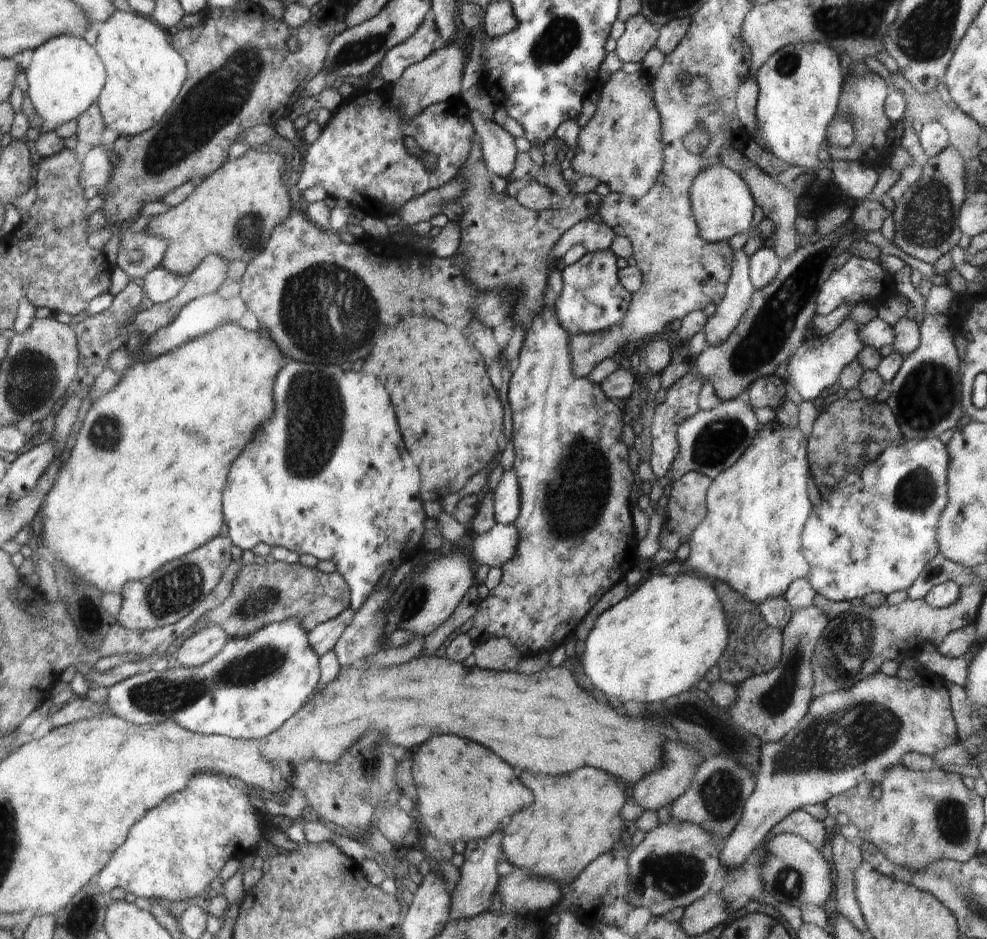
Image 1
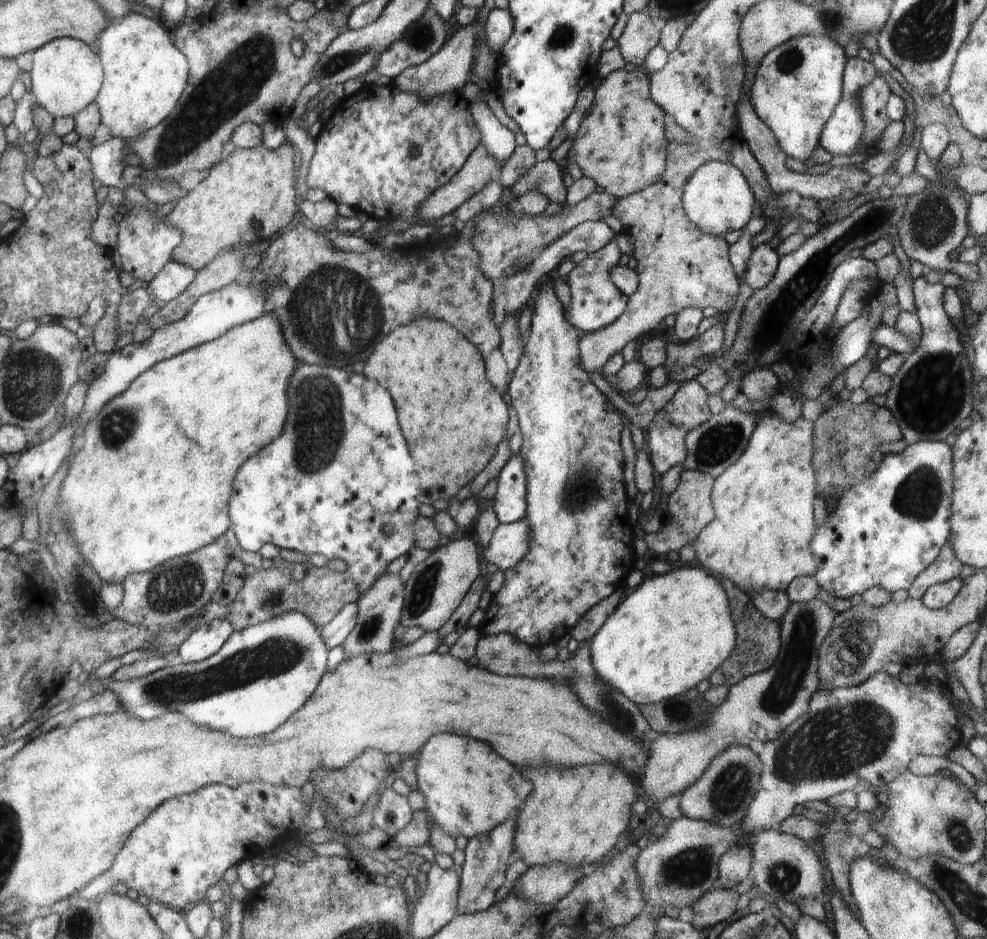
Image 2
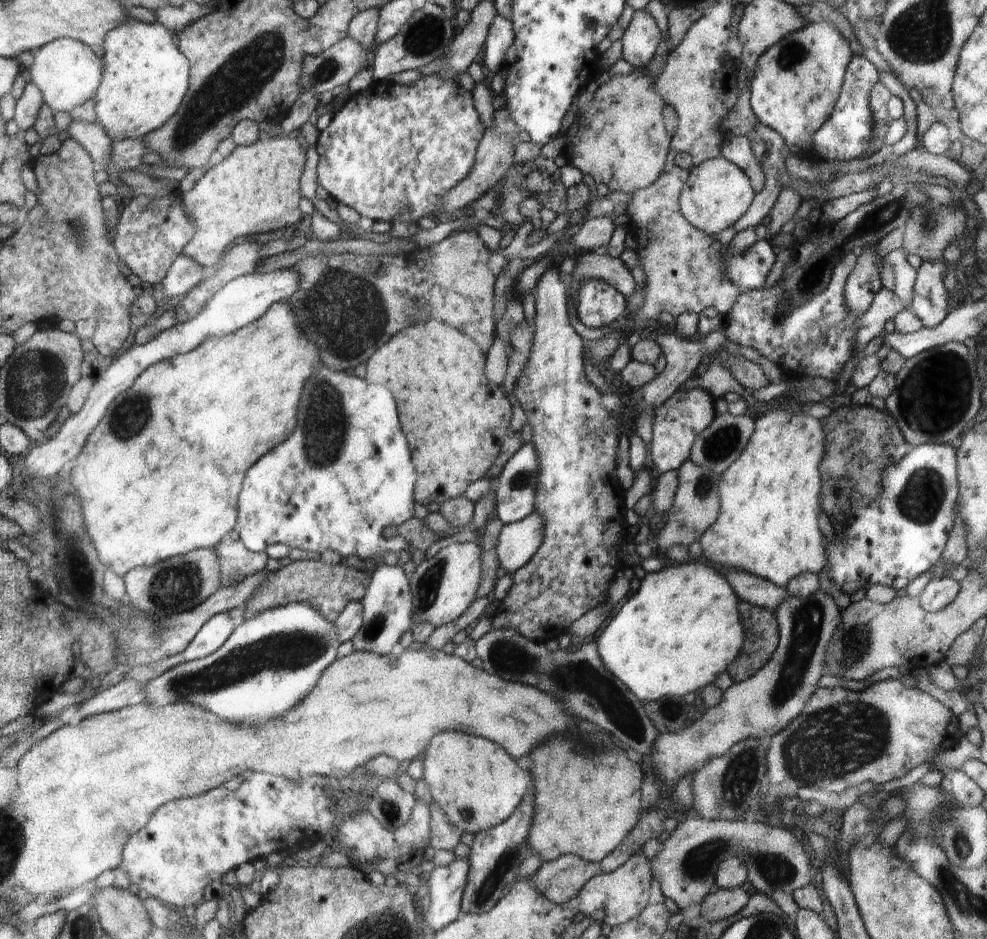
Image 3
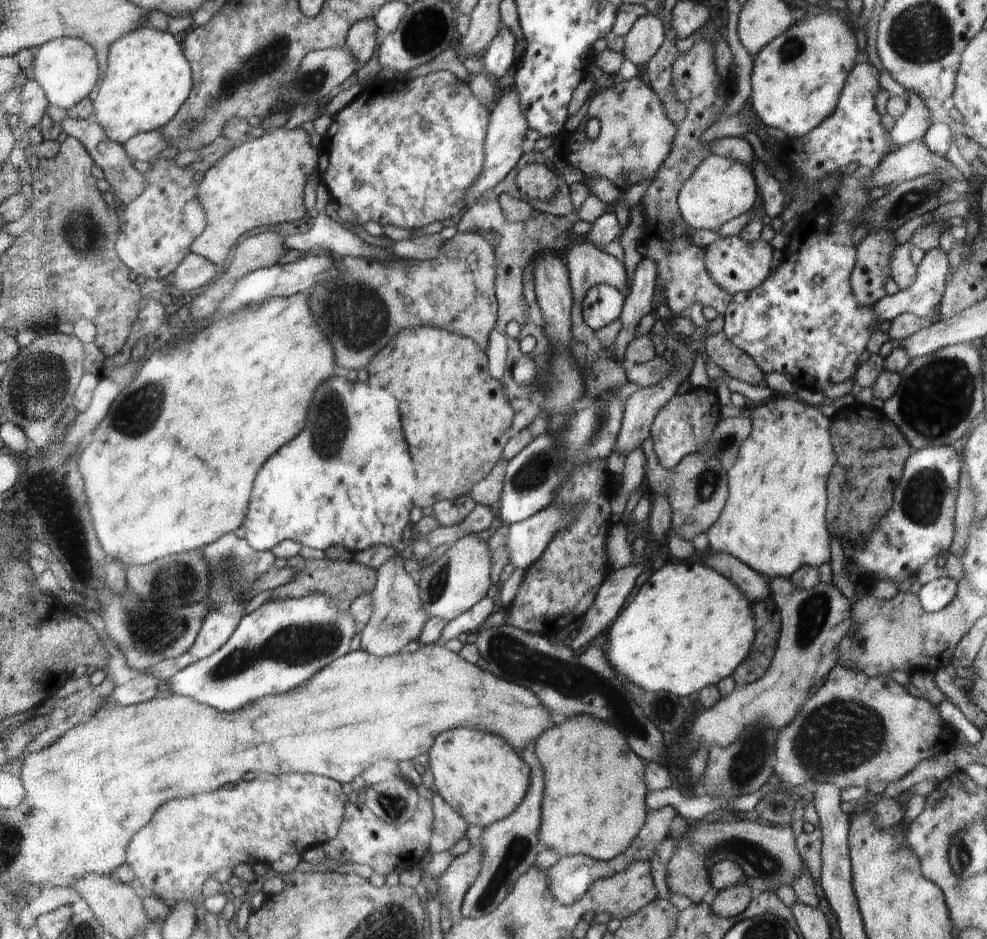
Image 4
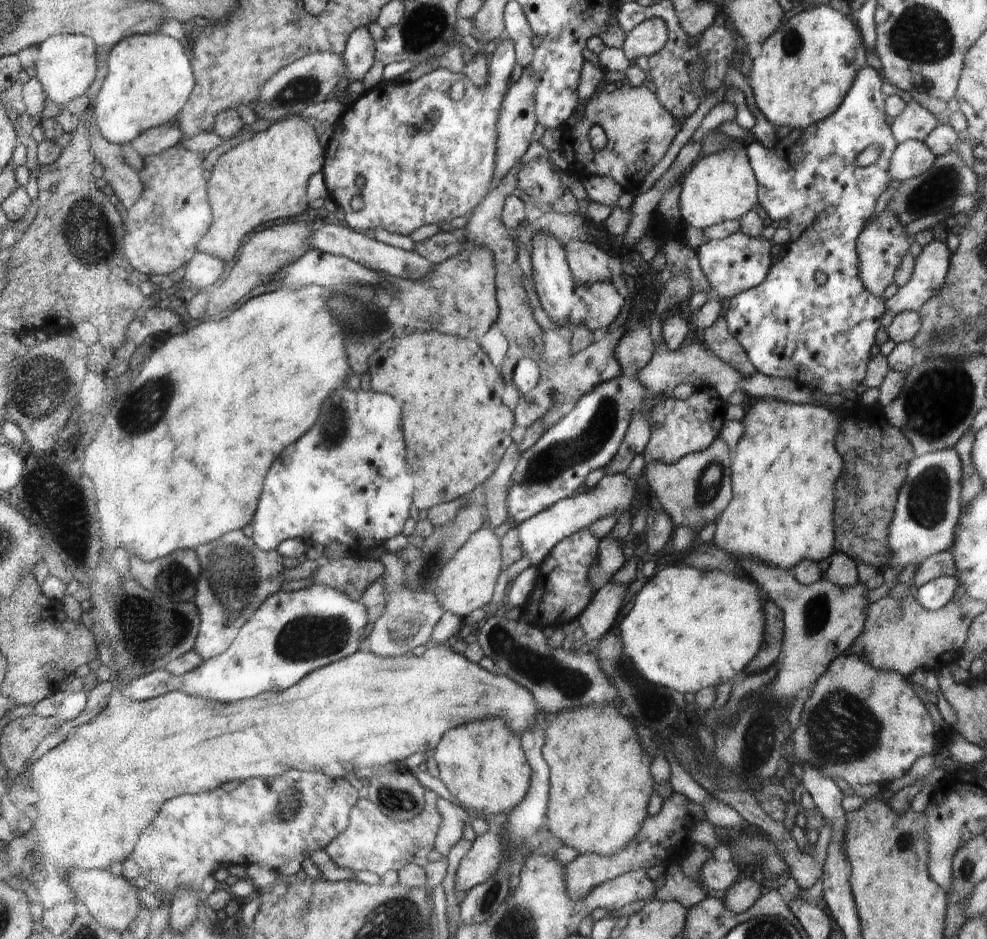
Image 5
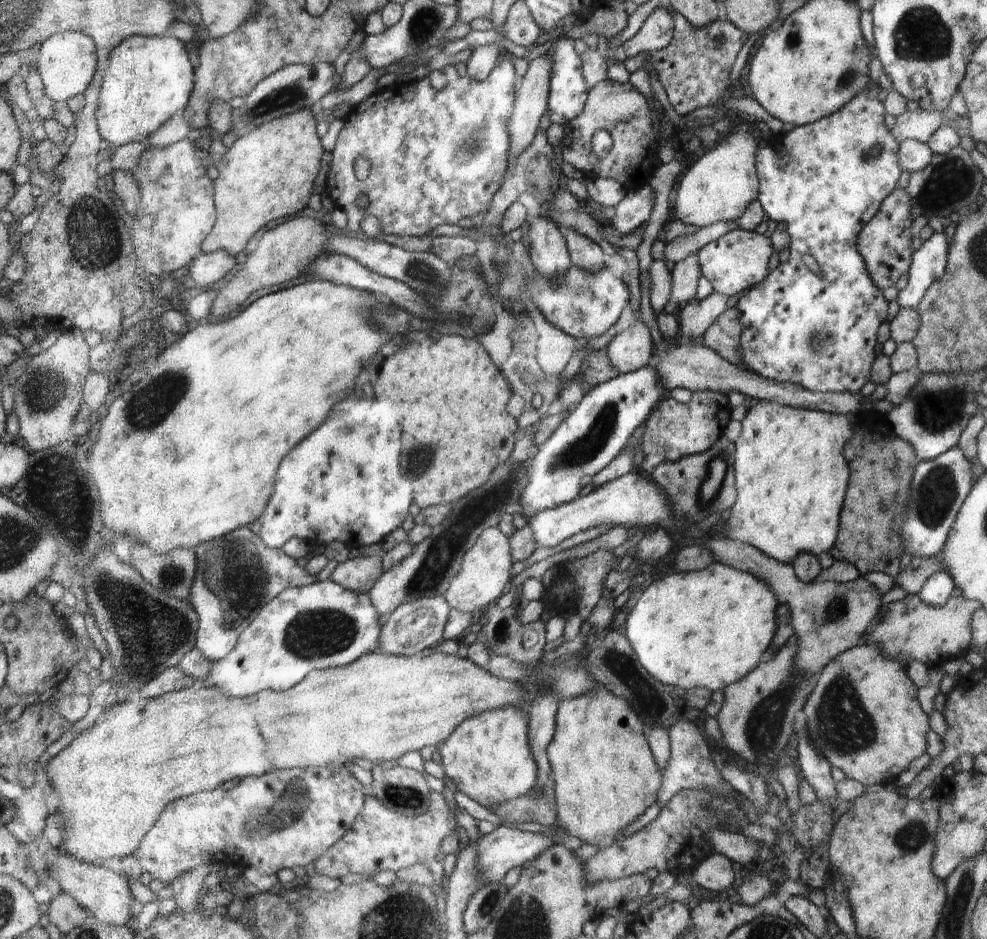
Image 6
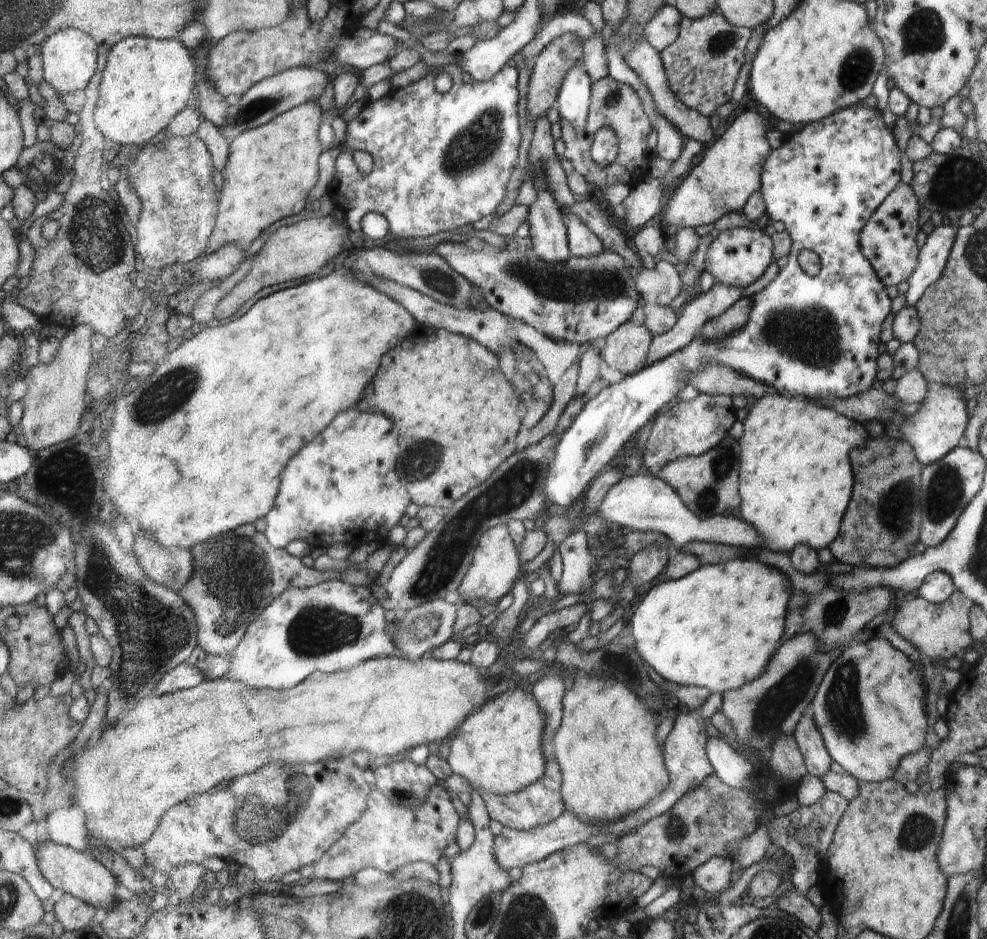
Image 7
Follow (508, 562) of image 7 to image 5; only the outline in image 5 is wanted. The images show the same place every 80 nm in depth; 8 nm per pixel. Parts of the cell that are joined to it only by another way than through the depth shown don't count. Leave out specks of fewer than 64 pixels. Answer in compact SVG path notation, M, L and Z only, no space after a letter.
M491 527L476 530L470 538L464 542L462 548L444 562L442 570L436 578L432 578L428 593L436 596L444 612L456 614L460 617L468 617L470 612L482 609L486 606L494 594L496 580L500 576L500 568L503 566L502 541L494 534Z

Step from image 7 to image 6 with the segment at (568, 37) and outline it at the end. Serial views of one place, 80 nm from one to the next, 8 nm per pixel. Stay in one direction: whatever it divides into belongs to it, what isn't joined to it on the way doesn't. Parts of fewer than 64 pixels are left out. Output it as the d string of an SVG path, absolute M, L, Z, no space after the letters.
M545 53L529 61L529 67L520 81L517 91L517 106L513 116L509 119L509 133L511 134L511 153L518 156L531 142L539 129L538 124L544 113L549 110L549 90L551 89L551 74L553 56Z

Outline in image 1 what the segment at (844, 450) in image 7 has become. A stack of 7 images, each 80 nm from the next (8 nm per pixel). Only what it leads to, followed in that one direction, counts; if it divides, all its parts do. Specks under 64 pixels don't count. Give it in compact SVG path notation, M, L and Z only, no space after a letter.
M776 423L776 426L770 424L761 426L752 444L748 446L748 450L742 454L742 458L728 470L723 470L716 478L711 479L710 490L707 492L707 518L695 528L694 534L692 534L688 543L690 545L690 555L688 560L684 561L684 564L678 560L674 560L664 564L662 572L665 575L675 575L683 572L694 575L694 573L700 574L700 576L706 576L706 578L716 578L716 580L724 580L728 582L736 592L740 592L742 596L750 602L758 604L762 603L764 599L771 599L772 597L779 597L785 595L790 590L791 583L794 583L796 579L801 579L808 574L810 570L810 564L806 562L804 554L802 554L802 542L800 542L800 536L802 536L802 530L804 530L804 524L808 522L808 516L812 514L812 506L810 506L810 500L808 500L808 480L810 480L810 459L807 456L807 436L797 428L785 428Z

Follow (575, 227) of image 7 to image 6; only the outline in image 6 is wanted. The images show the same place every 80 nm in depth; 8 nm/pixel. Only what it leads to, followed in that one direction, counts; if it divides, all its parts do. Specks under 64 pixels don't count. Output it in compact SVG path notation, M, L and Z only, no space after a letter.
M568 227L565 232L572 265L588 269L591 274L604 267L604 251L598 243Z

